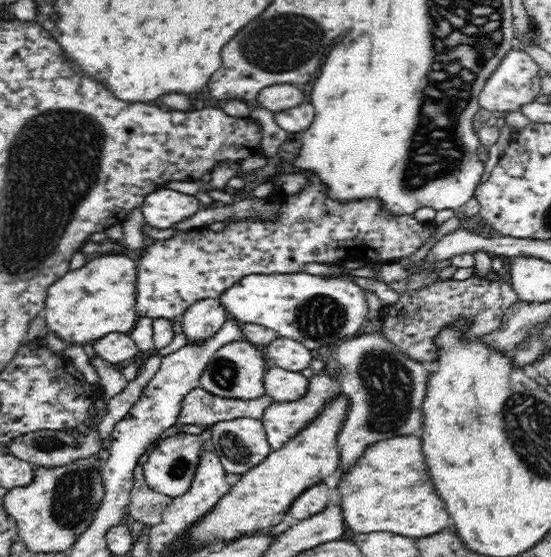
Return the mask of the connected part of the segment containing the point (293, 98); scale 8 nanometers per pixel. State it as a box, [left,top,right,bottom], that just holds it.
[256,84,304,113]

